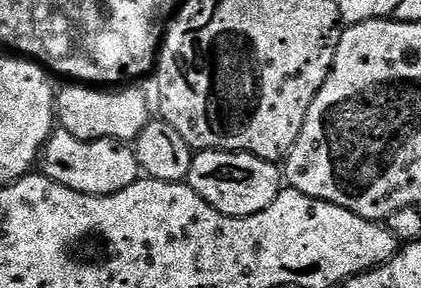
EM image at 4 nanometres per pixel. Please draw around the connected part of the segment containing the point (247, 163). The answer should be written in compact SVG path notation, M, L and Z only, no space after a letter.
M201 150L196 153L191 162L189 179L190 188L195 190L215 210L224 216L250 216L259 214L275 202L275 198L283 191L283 172L272 160L260 160L246 152L218 152L216 150Z

